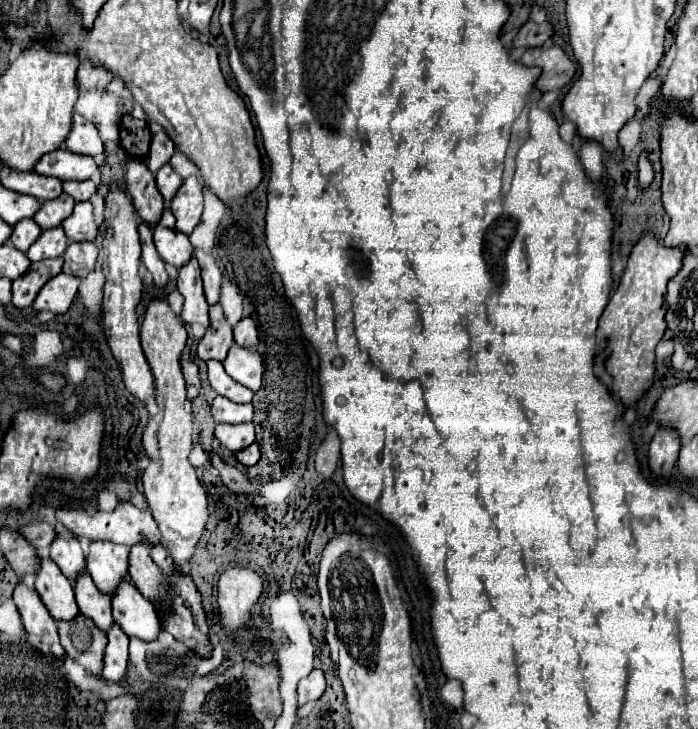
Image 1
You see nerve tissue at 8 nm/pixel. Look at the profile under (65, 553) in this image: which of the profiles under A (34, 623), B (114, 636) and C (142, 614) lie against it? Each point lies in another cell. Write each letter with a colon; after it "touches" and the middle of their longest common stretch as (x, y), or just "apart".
A: apart
B: apart
C: apart

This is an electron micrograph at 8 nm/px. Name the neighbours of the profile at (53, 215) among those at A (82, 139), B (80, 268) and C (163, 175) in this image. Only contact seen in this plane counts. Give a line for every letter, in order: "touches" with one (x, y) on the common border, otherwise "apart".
A: apart
B: apart
C: apart

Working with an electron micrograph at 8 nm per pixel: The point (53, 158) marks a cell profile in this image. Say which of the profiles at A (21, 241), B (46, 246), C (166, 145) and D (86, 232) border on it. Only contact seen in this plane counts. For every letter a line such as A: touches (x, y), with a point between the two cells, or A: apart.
A: apart
B: apart
C: apart
D: apart

